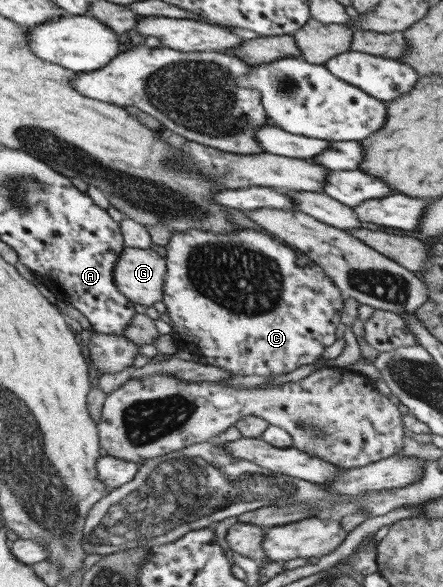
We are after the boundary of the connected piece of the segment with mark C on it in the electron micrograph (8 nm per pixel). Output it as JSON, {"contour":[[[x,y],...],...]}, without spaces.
{"contour":[[[190,229],[182,232],[174,232],[170,242],[165,246],[167,250],[166,262],[167,273],[165,276],[165,284],[162,287],[164,295],[162,302],[166,306],[167,315],[172,320],[172,337],[178,337],[180,342],[184,342],[184,348],[190,350],[192,354],[198,354],[204,358],[204,362],[210,366],[218,366],[222,370],[231,372],[231,376],[268,376],[273,374],[282,374],[295,371],[303,365],[309,365],[318,361],[325,348],[336,342],[336,329],[341,322],[342,310],[344,309],[344,300],[340,290],[334,285],[333,280],[324,272],[321,266],[314,261],[300,267],[296,263],[298,254],[296,250],[288,247],[284,243],[278,242],[264,232],[254,229],[240,229],[229,233],[220,234],[214,231],[201,231],[198,229]]]}

